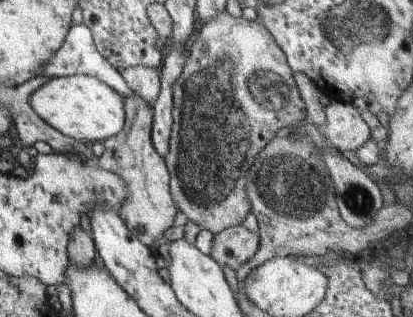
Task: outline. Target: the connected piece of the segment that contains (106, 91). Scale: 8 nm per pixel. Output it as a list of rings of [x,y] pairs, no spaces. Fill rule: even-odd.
[[[87,75],[51,78],[30,95],[28,102],[33,111],[53,129],[91,145],[117,135],[126,119],[123,97],[110,85]]]

